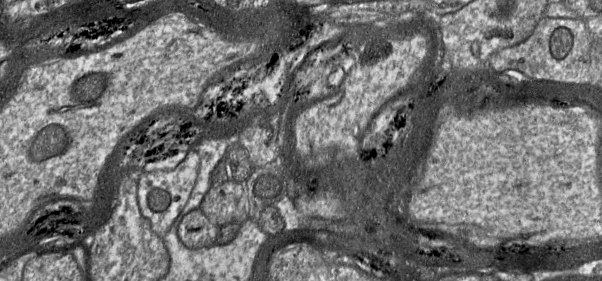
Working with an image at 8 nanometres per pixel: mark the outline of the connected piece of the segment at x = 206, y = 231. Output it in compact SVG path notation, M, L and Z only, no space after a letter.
M197 208L184 216L178 227L178 236L186 247L198 249L214 245L218 230L219 227Z

